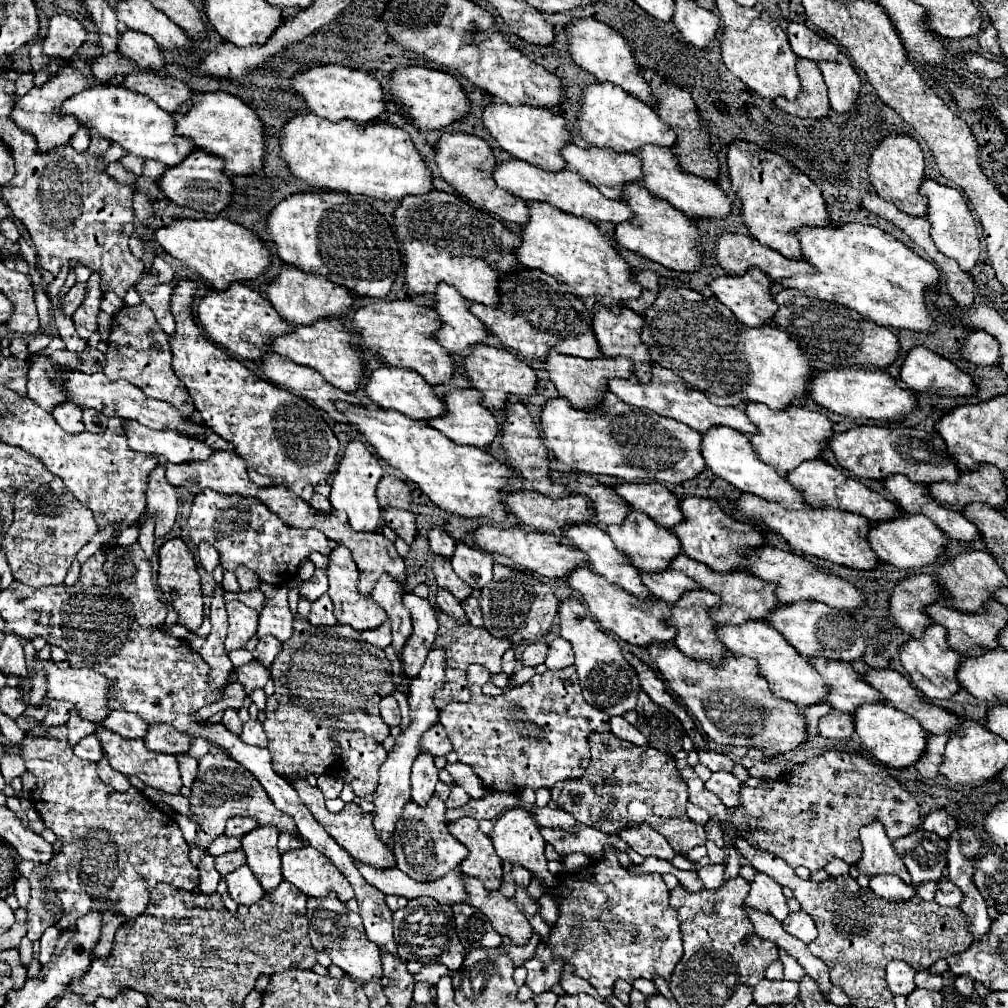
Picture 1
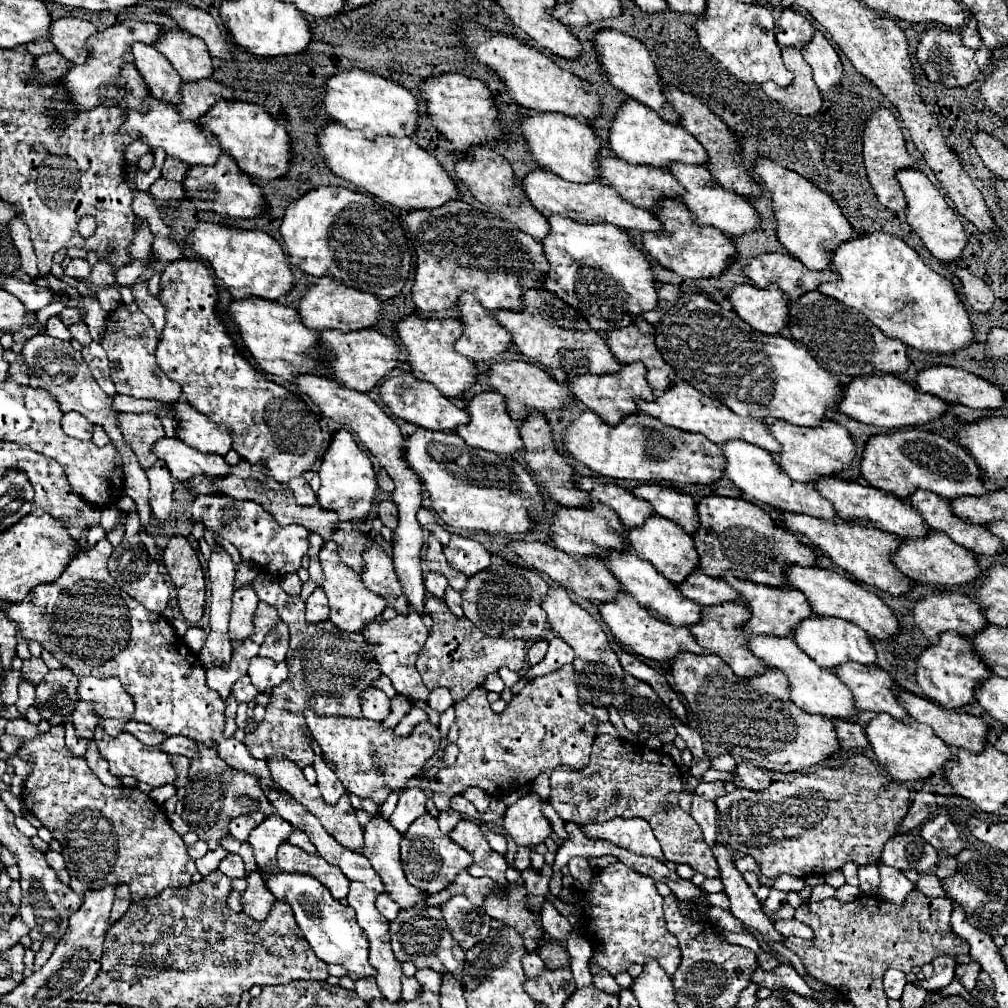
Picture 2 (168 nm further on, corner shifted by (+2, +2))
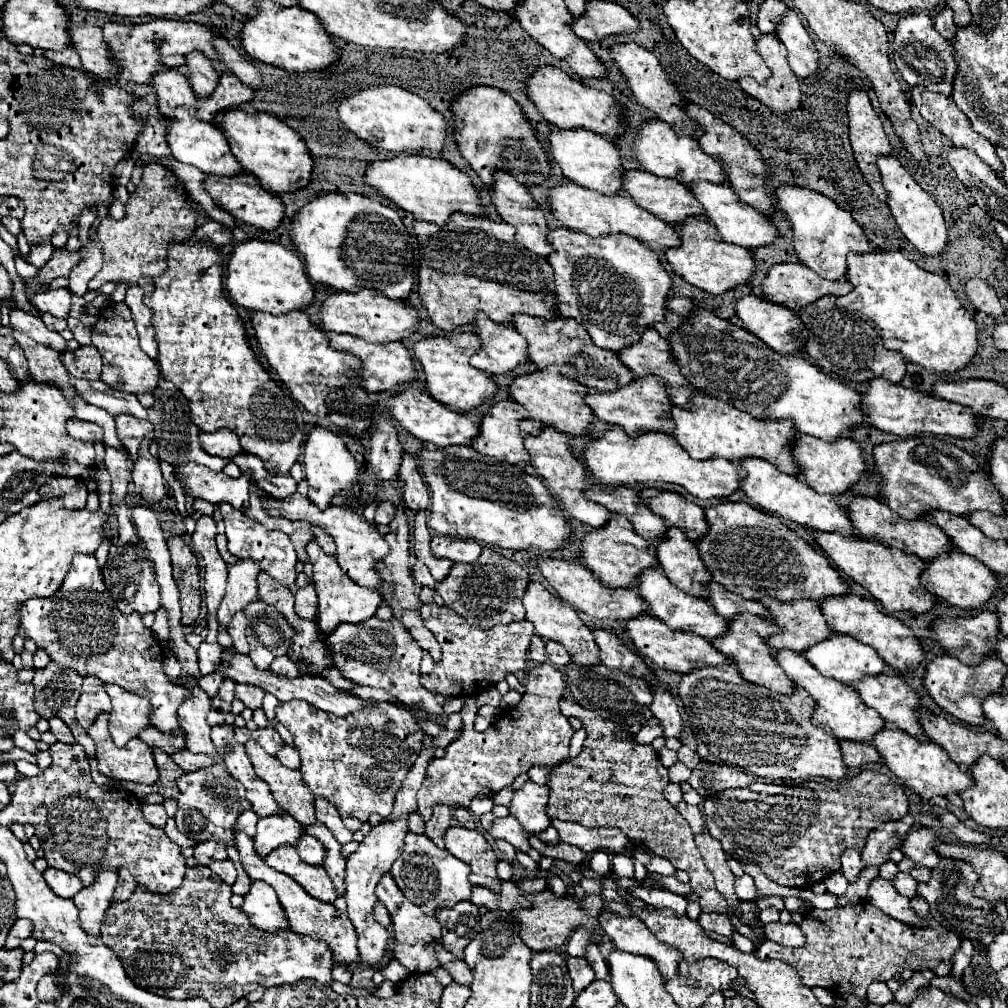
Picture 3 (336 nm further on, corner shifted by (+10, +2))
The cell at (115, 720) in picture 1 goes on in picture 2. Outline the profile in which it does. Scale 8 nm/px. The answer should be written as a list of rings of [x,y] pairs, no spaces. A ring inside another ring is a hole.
[[[130,720],[126,724],[126,732],[134,734],[146,746],[160,746],[160,742],[164,742],[168,738],[168,734],[164,734],[160,730],[152,730],[152,726],[148,726],[144,722],[134,722],[134,720]]]

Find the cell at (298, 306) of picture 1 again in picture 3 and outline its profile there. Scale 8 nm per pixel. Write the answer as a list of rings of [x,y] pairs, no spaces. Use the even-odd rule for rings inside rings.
[[[372,290],[358,292],[328,292],[328,298],[322,302],[320,312],[320,328],[324,334],[344,332],[368,342],[394,342],[406,338],[410,332],[418,328],[418,314],[406,302],[384,298]]]

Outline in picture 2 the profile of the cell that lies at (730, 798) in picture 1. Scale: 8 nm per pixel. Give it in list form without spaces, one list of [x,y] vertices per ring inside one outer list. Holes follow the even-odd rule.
[[[700,782],[694,792],[704,800],[716,800],[726,792],[726,788],[724,788],[724,782],[708,782],[708,784]]]

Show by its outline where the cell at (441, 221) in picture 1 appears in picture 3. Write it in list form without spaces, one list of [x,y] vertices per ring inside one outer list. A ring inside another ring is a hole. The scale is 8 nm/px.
[[[454,212],[444,226],[432,222],[416,220],[414,234],[420,244],[420,272],[418,272],[418,296],[432,320],[444,332],[450,332],[454,326],[472,324],[478,310],[482,310],[494,322],[510,322],[514,314],[530,314],[540,318],[556,316],[556,296],[554,296],[554,278],[548,260],[536,256],[528,248],[516,242],[514,228],[506,222],[494,222],[482,216],[466,216]]]

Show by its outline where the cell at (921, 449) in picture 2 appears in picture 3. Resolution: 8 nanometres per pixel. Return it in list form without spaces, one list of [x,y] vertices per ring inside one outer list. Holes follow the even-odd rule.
[[[914,436],[878,444],[872,454],[880,474],[882,500],[890,506],[890,510],[906,520],[920,518],[934,508],[958,516],[968,516],[974,510],[988,510],[994,514],[1006,512],[1002,496],[990,480],[990,472],[982,468],[972,454],[950,442],[936,436]]]

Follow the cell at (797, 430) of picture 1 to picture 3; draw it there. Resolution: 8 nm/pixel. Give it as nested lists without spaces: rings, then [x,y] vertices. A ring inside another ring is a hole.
[[[802,434],[802,436],[796,436],[792,442],[792,456],[800,468],[796,478],[806,482],[810,488],[814,488],[820,494],[846,492],[854,482],[862,478],[866,470],[860,446],[852,438],[836,438],[834,442],[826,442],[826,440]]]

